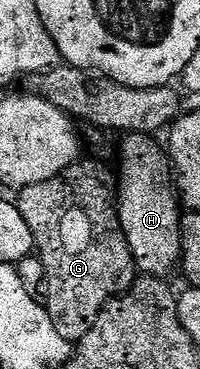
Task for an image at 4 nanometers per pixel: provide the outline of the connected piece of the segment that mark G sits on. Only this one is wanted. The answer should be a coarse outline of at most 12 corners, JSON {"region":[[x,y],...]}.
{"region":[[109,164],[16,197],[62,337],[82,341],[138,279]]}

